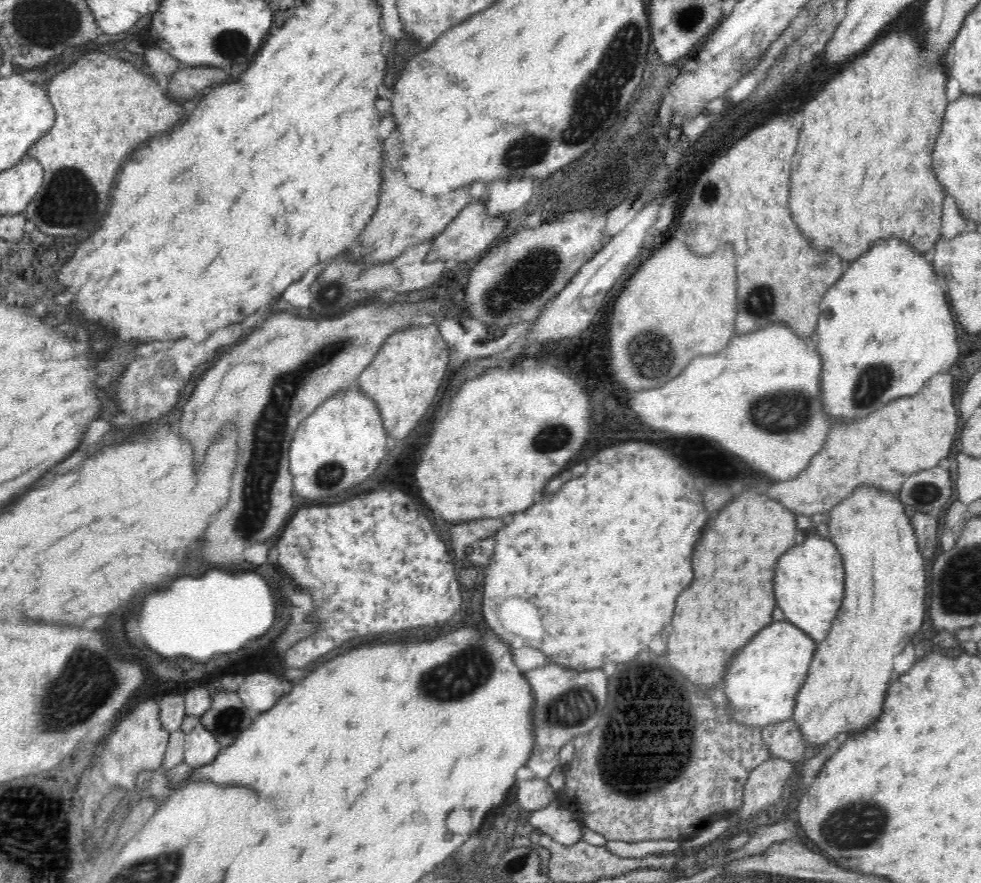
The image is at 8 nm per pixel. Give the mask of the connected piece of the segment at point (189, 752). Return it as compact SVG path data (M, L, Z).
M201 724L186 733L185 739L184 762L192 768L210 764L222 749L214 735Z

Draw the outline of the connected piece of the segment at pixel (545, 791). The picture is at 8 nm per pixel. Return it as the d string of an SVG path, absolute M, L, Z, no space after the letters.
M535 778L532 781L518 782L515 799L520 809L528 812L544 808L555 801L556 791L548 785L546 779Z

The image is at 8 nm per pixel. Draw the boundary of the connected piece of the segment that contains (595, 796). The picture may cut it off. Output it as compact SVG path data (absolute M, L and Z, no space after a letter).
M642 652L638 658L630 662L616 664L616 684L609 684L608 704L598 726L588 734L576 736L571 742L574 745L574 761L564 767L564 794L560 796L560 807L572 811L576 820L582 826L602 834L608 841L640 842L641 840L670 839L678 843L688 839L688 828L704 828L712 822L728 817L736 810L744 806L745 782L749 781L749 774L757 769L758 765L764 764L772 757L765 739L762 738L761 729L757 726L738 724L727 711L728 702L722 692L722 684L702 692L700 686L686 682L686 676L680 674L676 668L672 668L664 656L656 656L654 652Z

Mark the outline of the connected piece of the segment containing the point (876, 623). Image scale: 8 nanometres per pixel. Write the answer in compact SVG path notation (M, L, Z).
M863 483L827 513L827 525L828 538L836 545L844 562L845 593L828 636L817 646L791 715L804 739L808 740L808 746L820 747L838 734L860 732L878 718L894 658L908 646L926 614L925 557L918 548L911 519L904 513L904 503L896 493Z

